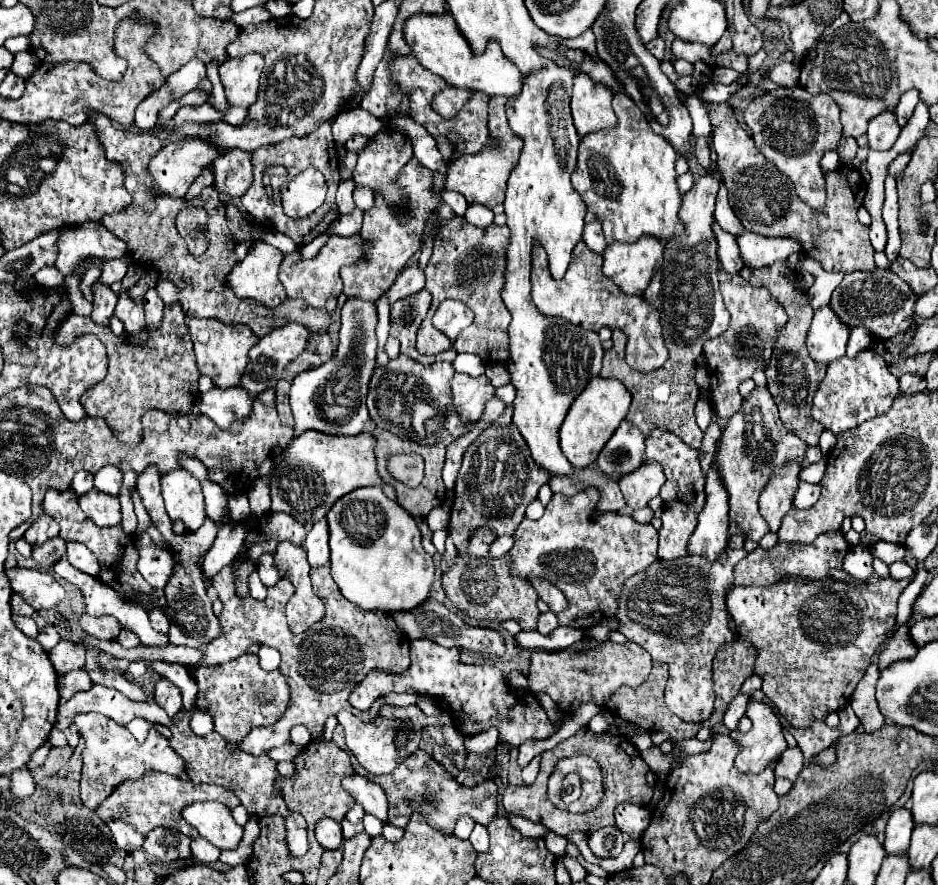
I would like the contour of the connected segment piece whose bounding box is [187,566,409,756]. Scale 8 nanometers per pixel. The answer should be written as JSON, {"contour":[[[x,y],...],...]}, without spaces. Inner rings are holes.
{"contour":[[[229,566],[215,574],[211,580],[219,594],[219,600],[225,606],[219,614],[221,636],[207,644],[207,648],[203,650],[203,660],[199,664],[187,666],[187,672],[193,676],[195,668],[199,666],[215,666],[235,660],[237,656],[247,652],[251,642],[257,642],[281,652],[279,672],[287,678],[291,690],[287,710],[275,724],[253,728],[241,742],[237,742],[241,750],[253,756],[289,742],[289,732],[297,724],[307,726],[311,738],[319,736],[329,716],[351,708],[351,704],[347,704],[347,696],[353,692],[355,684],[363,680],[371,670],[401,674],[409,668],[409,640],[407,636],[403,636],[403,632],[399,632],[391,616],[383,612],[363,612],[361,608],[355,608],[355,604],[345,600],[339,588],[335,588],[329,566],[311,568],[309,576],[313,582],[313,590],[317,590],[317,596],[325,604],[325,618],[303,634],[293,634],[285,624],[285,604],[293,596],[293,584],[287,578],[281,578],[275,588],[267,588],[267,598],[263,602],[255,598],[235,596],[235,578]]]}

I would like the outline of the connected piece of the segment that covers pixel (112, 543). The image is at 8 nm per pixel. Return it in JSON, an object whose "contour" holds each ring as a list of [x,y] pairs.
{"contour":[[[51,490],[45,494],[45,500],[43,500],[43,510],[59,524],[59,536],[63,540],[75,540],[75,542],[81,542],[85,544],[99,560],[99,566],[101,566],[101,580],[107,582],[111,588],[115,588],[119,592],[119,596],[135,602],[135,592],[141,590],[141,592],[151,592],[153,588],[143,580],[143,576],[137,572],[135,564],[137,564],[137,546],[133,542],[131,536],[127,536],[121,526],[113,526],[113,528],[99,528],[95,526],[79,508],[77,504],[77,496],[71,492],[71,490]]]}

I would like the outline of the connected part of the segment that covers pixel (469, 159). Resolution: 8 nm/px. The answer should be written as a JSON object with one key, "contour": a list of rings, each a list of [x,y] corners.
{"contour":[[[505,96],[489,98],[489,122],[487,122],[489,140],[487,140],[485,148],[477,154],[467,154],[463,158],[457,158],[449,166],[449,172],[445,178],[447,188],[461,192],[467,198],[467,202],[477,202],[487,208],[493,208],[495,204],[501,204],[505,200],[505,182],[507,182],[511,170],[515,168],[515,162],[519,160],[519,154],[523,148],[523,140],[519,136],[515,136],[507,124],[505,104],[507,104]]]}

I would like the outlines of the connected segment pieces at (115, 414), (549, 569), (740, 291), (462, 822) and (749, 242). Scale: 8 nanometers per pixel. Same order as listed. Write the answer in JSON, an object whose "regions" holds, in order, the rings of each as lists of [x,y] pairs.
{"regions":[[[[165,306],[163,322],[157,330],[143,330],[139,334],[123,334],[117,338],[107,326],[95,324],[89,316],[71,314],[57,332],[57,342],[73,342],[81,334],[95,334],[107,348],[109,374],[105,380],[95,384],[91,392],[81,396],[81,404],[87,416],[99,416],[107,420],[109,430],[125,444],[139,444],[143,438],[141,416],[147,410],[161,410],[171,416],[183,416],[191,412],[199,390],[199,370],[195,364],[195,352],[191,336],[181,332],[181,322],[173,322],[173,308]]],[[[587,488],[575,496],[553,494],[551,502],[545,506],[545,514],[539,520],[523,520],[515,530],[515,546],[511,548],[511,570],[519,576],[539,576],[555,584],[567,596],[565,608],[565,626],[575,626],[579,630],[587,630],[587,626],[599,624],[603,618],[611,618],[615,614],[619,592],[623,580],[633,576],[635,572],[647,568],[657,560],[657,530],[649,524],[639,524],[631,516],[619,516],[613,512],[599,514],[595,522],[591,522],[595,500],[599,492],[595,488]]],[[[719,270],[719,290],[723,294],[725,308],[731,314],[731,324],[719,338],[703,344],[703,356],[711,378],[713,410],[721,420],[727,420],[741,408],[743,396],[739,394],[739,384],[751,378],[755,370],[763,370],[763,364],[771,358],[777,330],[787,322],[787,314],[767,288],[751,286],[739,274],[725,274]]],[[[459,816],[459,818],[457,818],[457,824],[455,824],[453,834],[457,834],[459,838],[469,838],[469,834],[471,834],[473,826],[475,826],[475,822],[473,822],[469,816]]],[[[741,232],[735,236],[735,240],[739,244],[741,260],[752,269],[785,260],[791,256],[791,252],[799,252],[801,248],[801,244],[793,238],[771,238],[759,236],[755,232]]]]}

